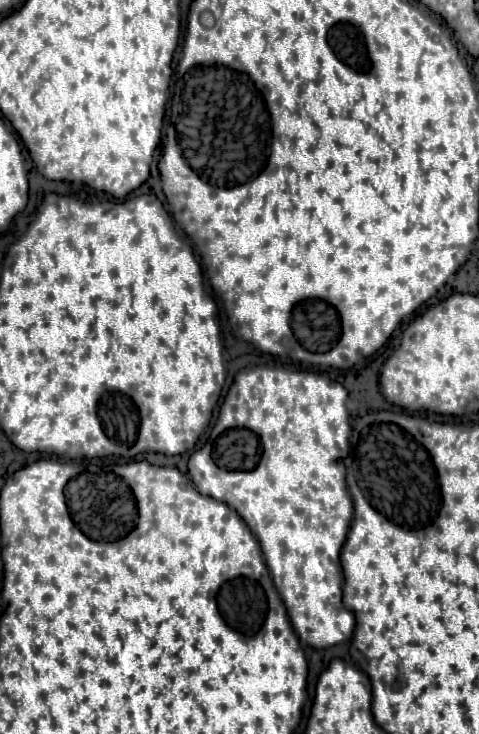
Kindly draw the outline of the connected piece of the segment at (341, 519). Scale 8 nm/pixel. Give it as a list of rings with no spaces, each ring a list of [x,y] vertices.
[[[281,364],[240,370],[206,444],[188,462],[188,476],[198,492],[234,508],[256,534],[294,632],[300,642],[314,648],[340,644],[350,640],[354,632],[354,616],[342,604],[342,572],[338,566],[340,548],[354,512],[344,480],[344,459],[351,449],[346,398],[348,392],[340,382],[319,372]]]

